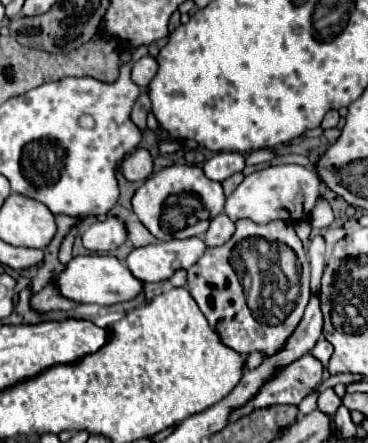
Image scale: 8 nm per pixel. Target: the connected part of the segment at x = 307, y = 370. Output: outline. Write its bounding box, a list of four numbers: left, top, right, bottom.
[230,354,322,422]

